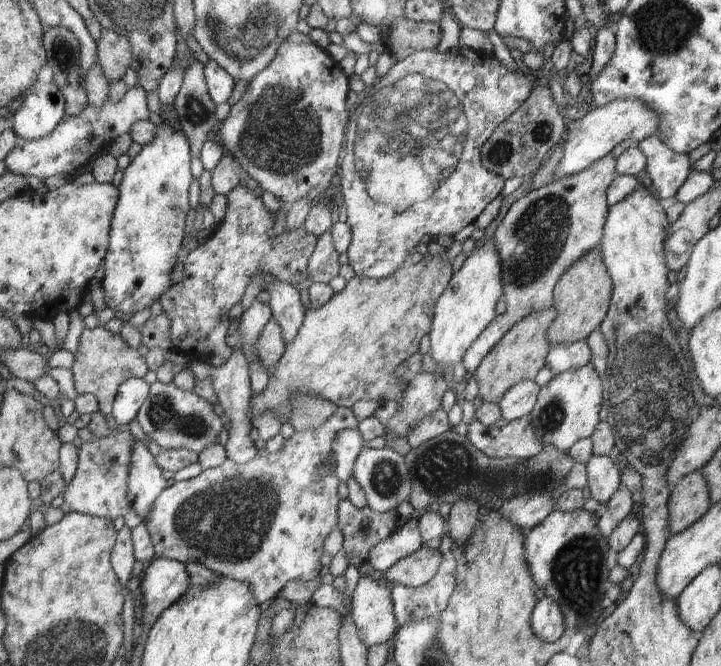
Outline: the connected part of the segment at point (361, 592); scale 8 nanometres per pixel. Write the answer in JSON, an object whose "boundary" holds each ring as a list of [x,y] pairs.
{"boundary":[[[361,576],[352,594],[351,617],[367,648],[375,644],[391,644],[397,631],[390,590],[388,582],[374,582],[368,576]]]}

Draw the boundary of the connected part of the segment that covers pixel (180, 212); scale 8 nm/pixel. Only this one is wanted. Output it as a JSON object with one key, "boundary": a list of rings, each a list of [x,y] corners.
{"boundary":[[[164,122],[157,126],[156,136],[150,144],[140,150],[124,170],[124,179],[120,184],[120,198],[112,216],[109,232],[109,246],[105,255],[106,271],[103,278],[103,289],[106,308],[117,312],[135,315],[136,312],[152,306],[160,296],[174,286],[172,272],[184,239],[186,216],[191,208],[189,189],[194,180],[191,174],[191,151],[188,140],[176,132],[171,124]]]}

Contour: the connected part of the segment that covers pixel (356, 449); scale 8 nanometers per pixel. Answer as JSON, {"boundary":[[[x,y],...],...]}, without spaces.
{"boundary":[[[357,428],[354,430],[342,430],[336,434],[332,442],[332,453],[334,462],[331,471],[338,478],[339,482],[347,482],[354,474],[354,462],[360,456],[365,442],[360,436]]]}

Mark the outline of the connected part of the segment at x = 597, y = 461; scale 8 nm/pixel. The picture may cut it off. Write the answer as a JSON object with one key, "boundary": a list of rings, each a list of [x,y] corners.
{"boundary":[[[592,455],[585,465],[591,497],[598,504],[607,503],[621,485],[619,468],[610,456]]]}

